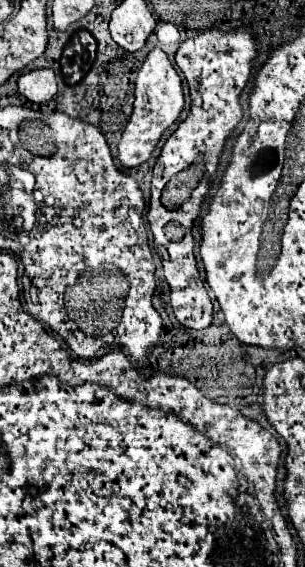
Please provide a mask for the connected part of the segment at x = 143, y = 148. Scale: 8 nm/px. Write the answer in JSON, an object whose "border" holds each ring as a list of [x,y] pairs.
{"border":[[[159,47],[149,51],[139,75],[135,79],[135,105],[133,115],[121,135],[119,141],[119,159],[125,167],[135,167],[151,159],[153,149],[157,147],[161,135],[179,119],[185,105],[181,77],[177,75],[175,67],[171,65],[167,53]]]}

